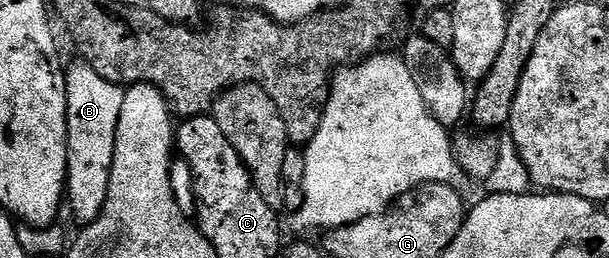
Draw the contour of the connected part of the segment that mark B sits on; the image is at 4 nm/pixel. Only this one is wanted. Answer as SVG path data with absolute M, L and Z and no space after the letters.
M83 60L68 63L65 70L65 87L67 88L67 176L65 193L67 210L73 213L78 227L90 226L103 212L107 204L107 188L111 184L111 164L115 160L115 132L119 128L119 112L123 112L125 90L111 80L103 80L95 68Z

